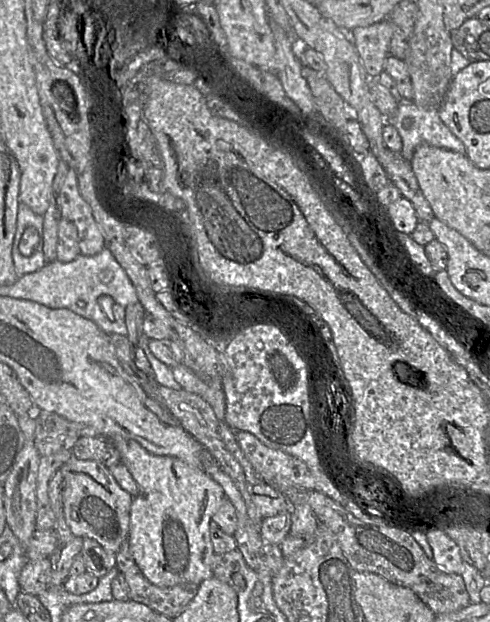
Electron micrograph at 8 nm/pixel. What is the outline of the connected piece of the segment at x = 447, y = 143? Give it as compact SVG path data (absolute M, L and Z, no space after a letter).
M400 102L396 113L393 115L393 117L391 117L391 120L387 120L387 122L392 123L398 130L403 143L400 155L408 162L410 162L413 158L416 148L422 144L450 150L460 154L466 154L464 144L442 122L438 111L425 110L416 105L414 102Z

